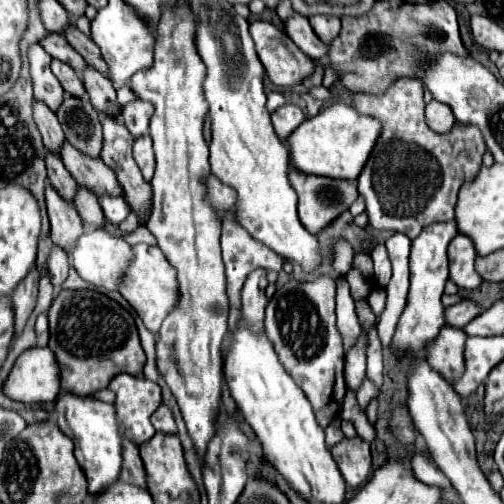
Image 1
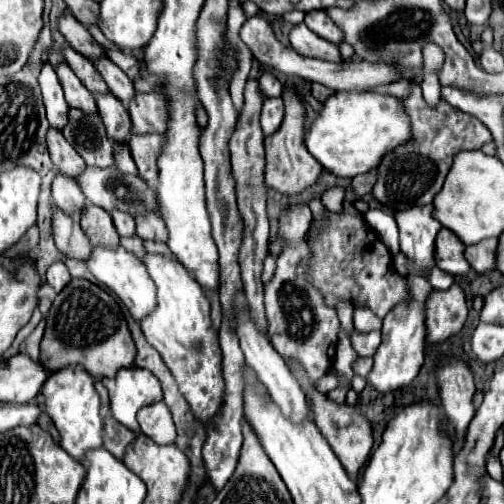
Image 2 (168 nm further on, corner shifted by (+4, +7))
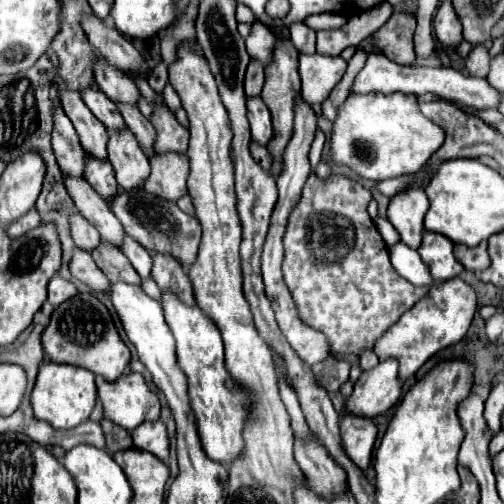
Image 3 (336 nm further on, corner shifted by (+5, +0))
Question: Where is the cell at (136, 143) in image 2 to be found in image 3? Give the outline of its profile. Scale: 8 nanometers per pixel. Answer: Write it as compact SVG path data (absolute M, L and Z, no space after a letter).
M156 154L150 160L152 172L144 184L146 192L166 200L178 200L186 194L186 178L190 172L190 162L186 154Z

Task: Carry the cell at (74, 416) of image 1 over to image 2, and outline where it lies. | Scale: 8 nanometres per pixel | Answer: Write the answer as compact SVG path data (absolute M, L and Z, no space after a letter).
M69 365L61 371L55 371L45 381L41 395L45 399L45 411L53 419L59 435L61 447L75 457L77 461L85 461L87 451L103 447L103 419L99 415L99 393L95 391L95 379L81 367Z

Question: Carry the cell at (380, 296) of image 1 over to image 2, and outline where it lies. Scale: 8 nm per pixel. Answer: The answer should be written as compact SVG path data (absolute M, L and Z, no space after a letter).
M345 203L345 215L329 213L329 225L309 247L313 251L313 269L309 277L325 295L327 305L335 307L337 299L349 299L351 303L365 303L383 319L397 303L407 299L407 281L395 271L391 253L357 215L351 203Z

